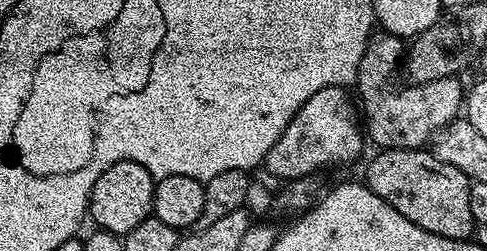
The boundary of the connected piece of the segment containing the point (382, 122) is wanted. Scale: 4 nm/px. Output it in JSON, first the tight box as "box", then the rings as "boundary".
{"box":[355,33,463,150],"boundary":[[[378,33],[370,37],[369,46],[357,69],[355,94],[357,90],[356,97],[363,111],[363,126],[368,141],[370,138],[377,148],[419,150],[428,147],[437,131],[454,121],[463,110],[463,86],[461,90],[456,77],[405,84],[402,90],[393,83],[393,73],[396,70],[398,73],[399,63],[406,50],[406,43],[394,34]]]}

